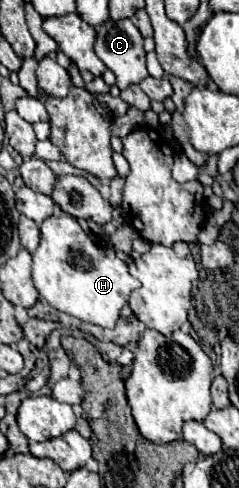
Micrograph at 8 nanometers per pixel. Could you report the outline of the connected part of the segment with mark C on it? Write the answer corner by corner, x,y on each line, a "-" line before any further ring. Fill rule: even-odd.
108,19
96,27
96,33
96,55
112,69
120,89
148,77
142,35
130,19

